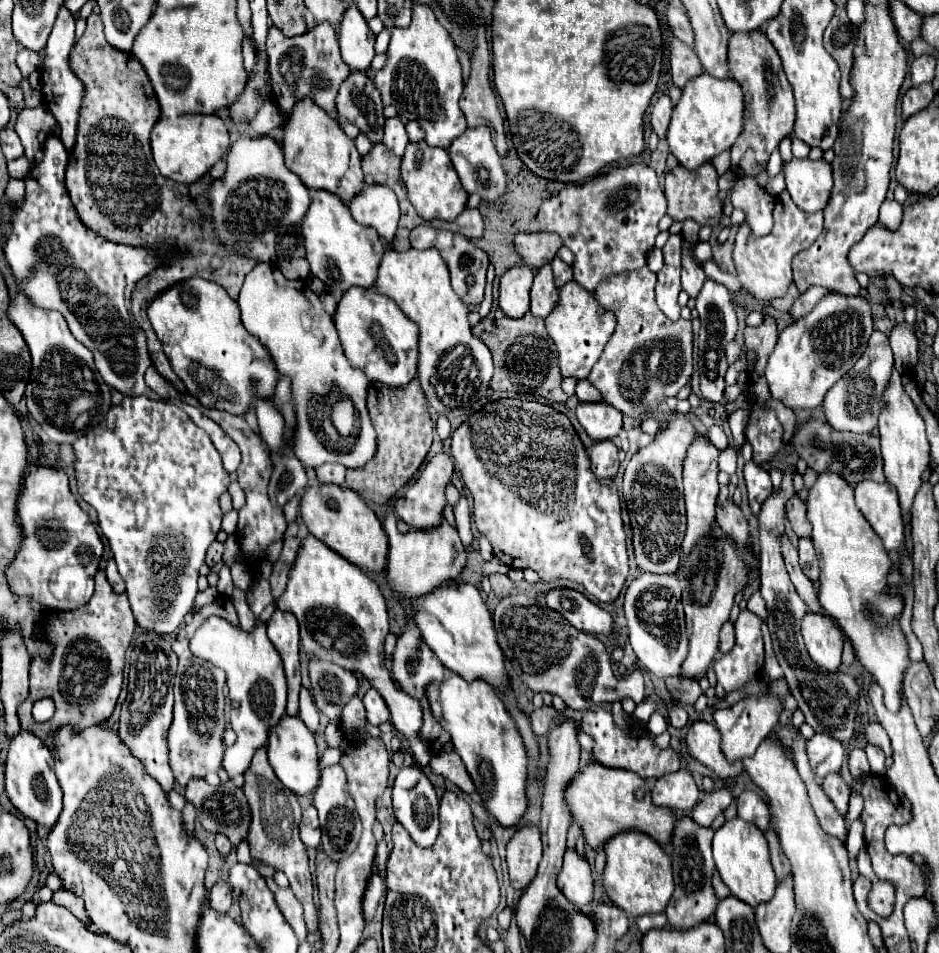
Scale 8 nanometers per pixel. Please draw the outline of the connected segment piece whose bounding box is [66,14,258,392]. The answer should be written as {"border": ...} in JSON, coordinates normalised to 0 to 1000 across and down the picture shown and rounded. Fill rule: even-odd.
{"border":[[[104,15],[94,17],[92,34],[81,44],[81,48],[75,57],[75,71],[92,92],[89,107],[87,107],[87,113],[85,113],[85,124],[83,124],[83,145],[81,145],[79,157],[75,162],[72,178],[70,178],[70,197],[72,197],[75,210],[77,210],[83,227],[85,227],[85,231],[96,241],[111,248],[113,252],[119,252],[119,254],[126,254],[126,256],[138,256],[138,258],[179,256],[183,260],[194,262],[194,267],[190,267],[190,271],[183,273],[179,279],[173,279],[173,281],[164,283],[162,288],[158,288],[155,292],[151,292],[145,298],[143,308],[141,308],[141,327],[143,327],[143,334],[147,336],[147,340],[151,342],[151,346],[155,348],[158,369],[160,369],[164,386],[177,399],[181,399],[192,411],[200,411],[196,401],[185,392],[185,388],[183,388],[183,384],[181,384],[181,380],[179,380],[179,376],[173,367],[173,361],[170,361],[170,357],[166,355],[166,348],[160,342],[160,336],[158,336],[158,329],[155,329],[158,319],[168,308],[173,308],[175,304],[183,302],[185,298],[190,298],[194,294],[204,292],[204,290],[211,290],[211,292],[226,294],[226,296],[234,298],[251,315],[262,288],[275,277],[275,273],[264,271],[264,269],[256,269],[251,264],[243,264],[243,260],[228,246],[226,231],[222,229],[222,233],[219,233],[219,227],[215,222],[211,225],[209,212],[204,208],[202,208],[202,214],[187,208],[187,201],[185,201],[187,191],[175,187],[168,180],[168,176],[164,172],[164,166],[162,166],[162,159],[160,159],[160,139],[162,139],[164,130],[170,124],[170,111],[168,111],[166,99],[162,94],[160,82],[153,76],[151,67],[141,57],[128,55],[128,52],[124,52],[121,48],[117,48],[113,44],[111,27],[109,27],[109,21],[106,21]]]}

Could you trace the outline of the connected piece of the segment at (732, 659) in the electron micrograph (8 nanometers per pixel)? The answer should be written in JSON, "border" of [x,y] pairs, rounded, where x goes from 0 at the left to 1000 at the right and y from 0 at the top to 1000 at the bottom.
{"border":[[[799,640],[788,642],[782,655],[784,678],[760,699],[765,718],[769,718],[773,726],[788,724],[801,709],[809,707],[814,699],[814,674],[809,657],[812,653],[805,644]]]}

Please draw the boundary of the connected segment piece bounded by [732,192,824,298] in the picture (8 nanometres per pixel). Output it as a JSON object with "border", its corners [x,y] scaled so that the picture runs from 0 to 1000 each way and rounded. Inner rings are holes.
{"border":[[[839,201],[831,204],[833,208],[826,210],[826,235],[822,239],[820,248],[814,248],[812,252],[803,252],[799,248],[797,235],[788,235],[786,246],[780,258],[780,273],[784,282],[784,288],[790,296],[791,302],[801,304],[805,313],[824,313],[824,311],[835,311],[839,306],[839,300],[843,298],[843,271],[852,264],[865,258],[865,254],[871,250],[878,237],[875,222],[854,222],[841,208]]]}

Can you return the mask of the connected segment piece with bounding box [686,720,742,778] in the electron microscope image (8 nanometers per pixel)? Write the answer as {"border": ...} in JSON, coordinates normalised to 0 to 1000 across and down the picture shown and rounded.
{"border":[[[748,756],[739,758],[733,764],[731,779],[735,791],[767,816],[784,816],[790,810],[790,802],[775,800],[773,793],[769,791],[769,783],[767,783],[769,772],[760,760]]]}

